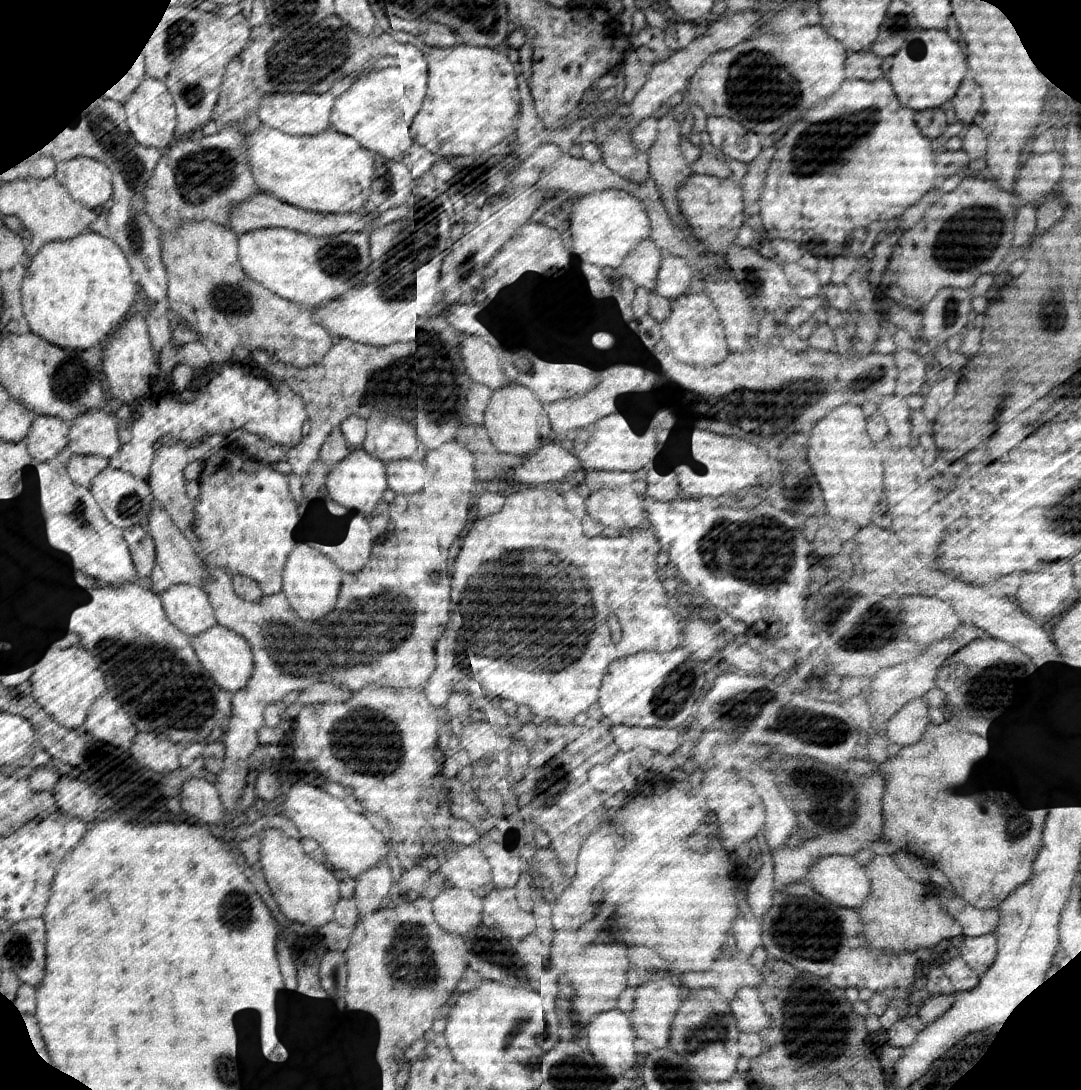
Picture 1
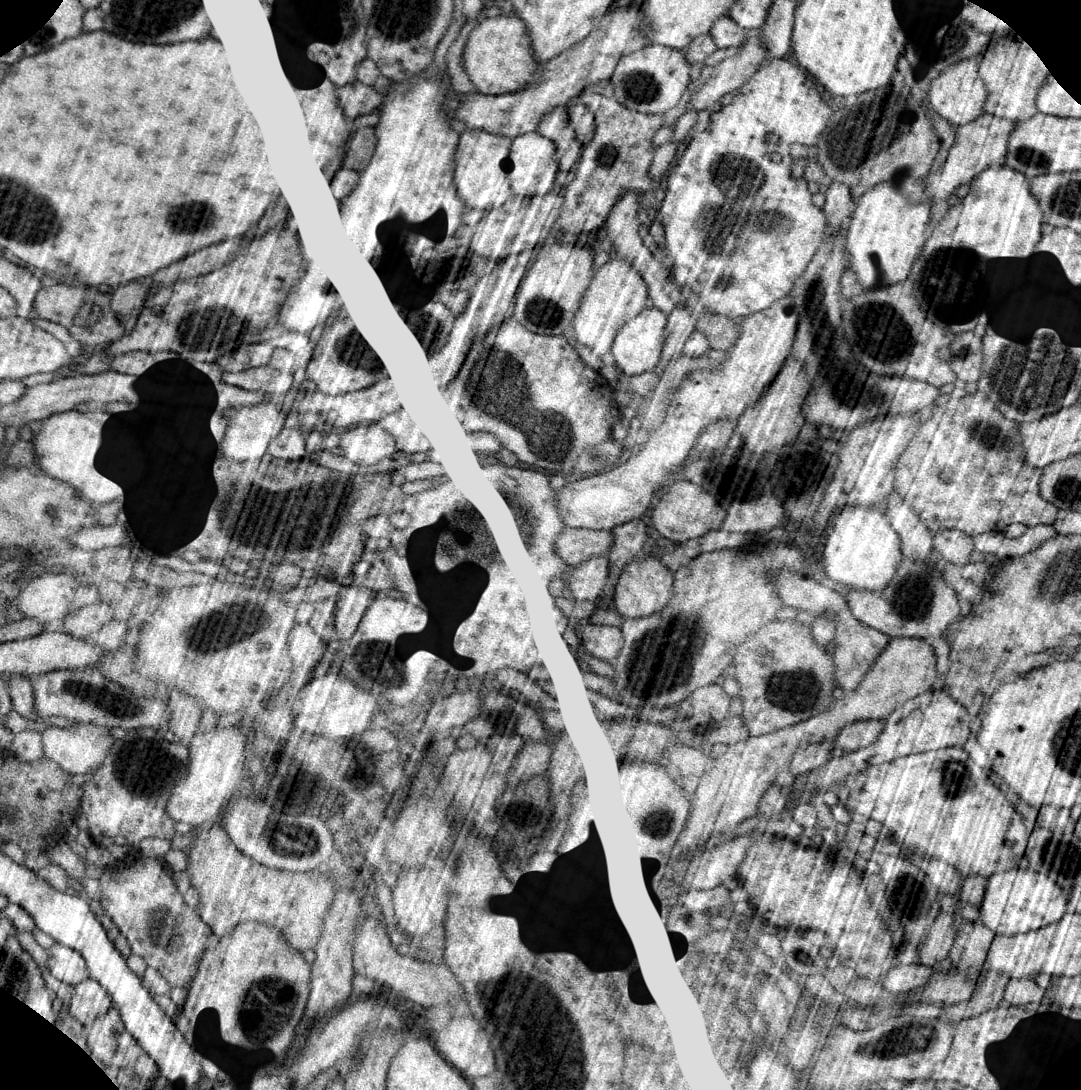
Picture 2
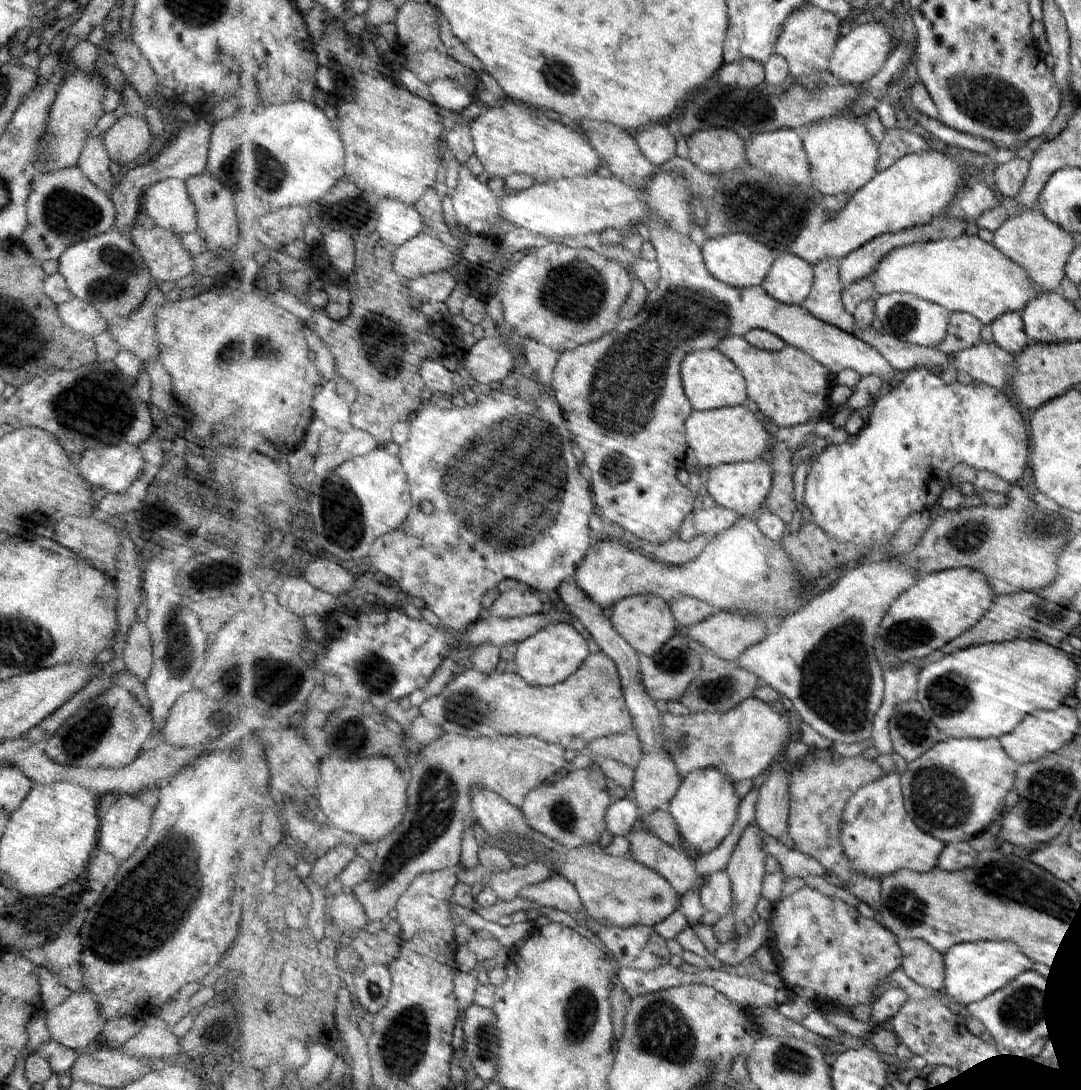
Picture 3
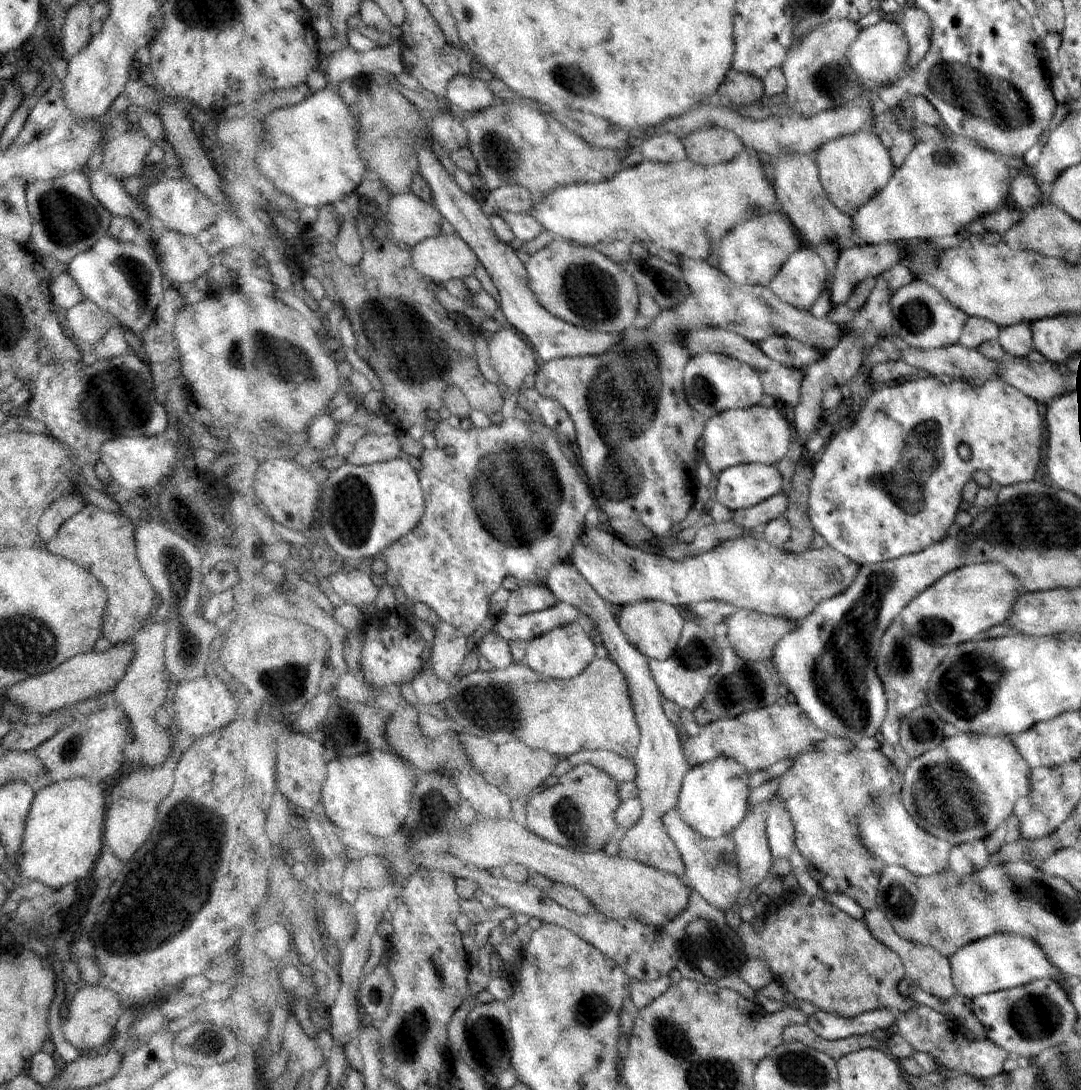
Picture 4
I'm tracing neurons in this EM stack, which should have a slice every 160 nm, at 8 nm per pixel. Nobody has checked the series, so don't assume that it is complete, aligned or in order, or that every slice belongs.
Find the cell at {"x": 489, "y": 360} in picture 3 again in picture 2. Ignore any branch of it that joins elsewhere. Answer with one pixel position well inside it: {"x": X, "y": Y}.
{"x": 370, "y": 444}

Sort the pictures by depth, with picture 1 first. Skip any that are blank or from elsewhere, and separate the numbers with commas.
1, 3, 4, 2

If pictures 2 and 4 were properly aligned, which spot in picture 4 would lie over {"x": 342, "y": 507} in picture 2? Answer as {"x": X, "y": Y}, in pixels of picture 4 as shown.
{"x": 459, "y": 378}

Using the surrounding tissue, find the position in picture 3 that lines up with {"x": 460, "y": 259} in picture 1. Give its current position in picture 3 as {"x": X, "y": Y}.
{"x": 776, "y": 706}

